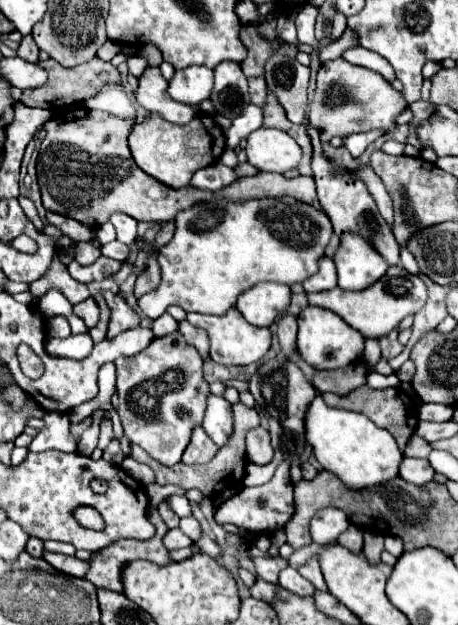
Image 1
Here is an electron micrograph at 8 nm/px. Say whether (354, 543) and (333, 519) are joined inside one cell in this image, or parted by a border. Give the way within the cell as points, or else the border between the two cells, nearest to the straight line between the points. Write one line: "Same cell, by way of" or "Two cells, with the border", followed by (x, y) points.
Two cells, with the border (337, 543), (338, 536), (341, 536), (344, 532), (346, 532), (346, 530), (351, 525)

